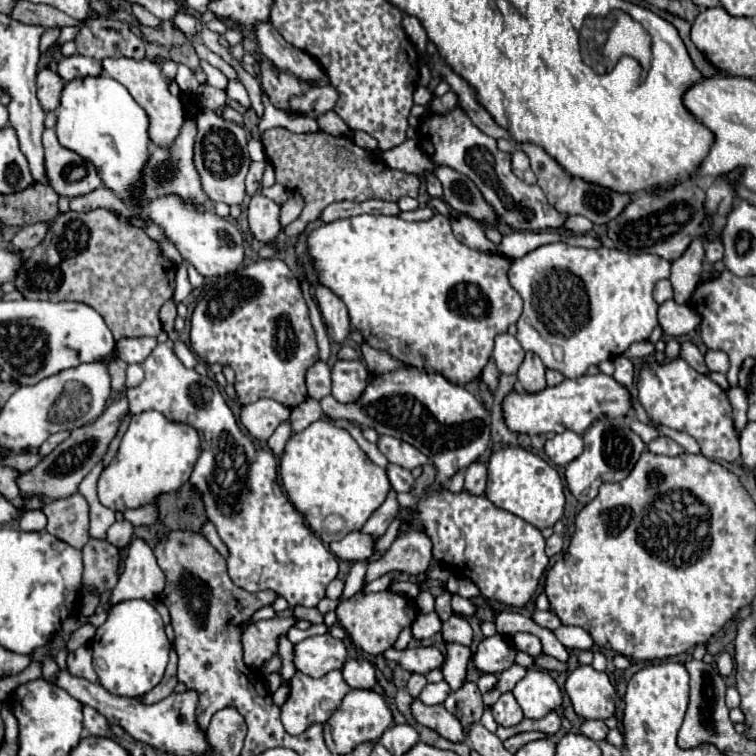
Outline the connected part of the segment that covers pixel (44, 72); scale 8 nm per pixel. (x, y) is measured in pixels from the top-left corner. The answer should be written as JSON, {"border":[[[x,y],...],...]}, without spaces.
{"border":[[[41,69],[37,73],[37,97],[45,111],[55,111],[59,107],[63,87],[65,81],[61,81],[61,77],[57,77],[51,69]]]}

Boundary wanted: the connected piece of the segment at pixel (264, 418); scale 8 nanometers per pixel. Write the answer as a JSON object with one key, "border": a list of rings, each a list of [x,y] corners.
{"border":[[[259,399],[251,405],[245,405],[241,409],[241,423],[245,425],[245,429],[249,431],[249,435],[253,435],[259,441],[265,441],[273,435],[273,431],[289,421],[291,409],[281,405],[279,401],[273,399]]]}

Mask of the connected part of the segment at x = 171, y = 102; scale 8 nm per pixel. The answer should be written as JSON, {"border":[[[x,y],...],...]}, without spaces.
{"border":[[[117,57],[117,59],[103,59],[103,71],[105,75],[109,75],[111,79],[119,81],[121,85],[127,87],[127,91],[131,93],[131,97],[147,111],[149,115],[149,137],[155,145],[159,147],[169,147],[173,145],[177,133],[181,131],[181,125],[185,123],[185,107],[183,101],[179,97],[173,97],[169,93],[169,85],[161,73],[161,67],[149,59],[143,61],[135,61],[135,59],[127,59],[127,57]]]}

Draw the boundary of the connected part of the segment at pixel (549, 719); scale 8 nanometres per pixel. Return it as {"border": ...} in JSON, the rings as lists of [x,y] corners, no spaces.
{"border":[[[553,711],[549,715],[545,715],[543,719],[537,719],[537,721],[531,721],[531,719],[525,719],[521,725],[517,725],[517,733],[519,731],[543,731],[543,733],[551,733],[555,735],[561,727],[561,717]]]}

